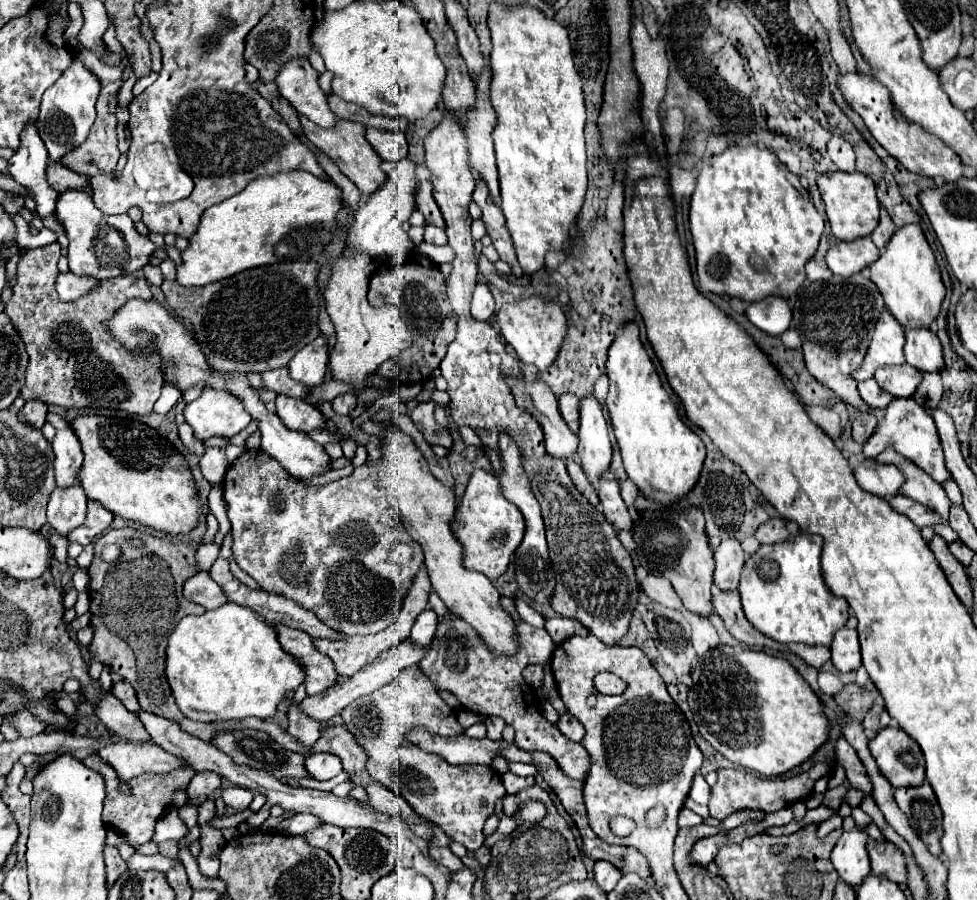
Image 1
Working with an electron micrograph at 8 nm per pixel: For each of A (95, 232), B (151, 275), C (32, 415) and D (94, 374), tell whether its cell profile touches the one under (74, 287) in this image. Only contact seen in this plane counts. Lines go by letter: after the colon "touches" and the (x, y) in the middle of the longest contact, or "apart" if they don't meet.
A: touches (82, 276)
B: apart
C: apart
D: touches (73, 300)

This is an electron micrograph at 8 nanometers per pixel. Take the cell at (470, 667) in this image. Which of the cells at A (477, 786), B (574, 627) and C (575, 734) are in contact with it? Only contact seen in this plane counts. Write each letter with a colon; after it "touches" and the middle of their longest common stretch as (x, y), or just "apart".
A: touches (428, 678)
B: touches (550, 635)
C: touches (565, 735)

